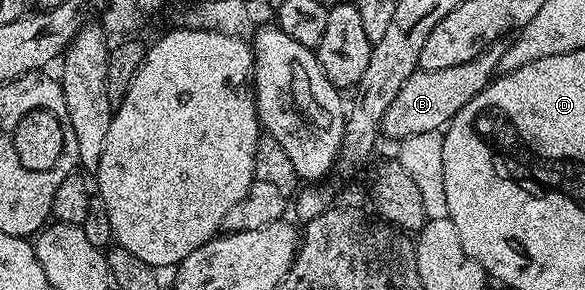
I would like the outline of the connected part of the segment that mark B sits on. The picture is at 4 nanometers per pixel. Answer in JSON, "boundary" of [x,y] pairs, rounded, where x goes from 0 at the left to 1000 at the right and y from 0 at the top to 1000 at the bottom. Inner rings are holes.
{"boundary":[[[843,141],[827,179],[814,190],[814,203],[800,203],[800,217],[750,238],[716,234],[697,259],[697,272],[691,272],[691,300],[684,300],[684,328],[677,328],[656,383],[651,455],[682,490],[697,466],[718,466],[723,452],[761,448],[786,369],[793,369],[793,355],[807,355],[807,341],[814,341],[814,328],[821,328],[821,314],[838,290],[865,166],[858,141]]]}

